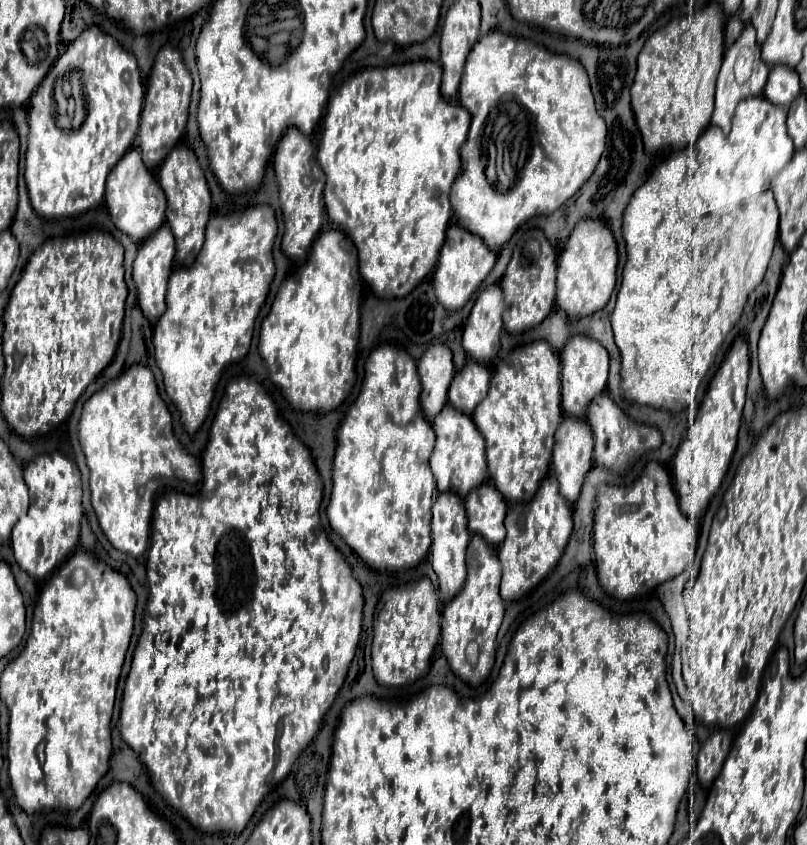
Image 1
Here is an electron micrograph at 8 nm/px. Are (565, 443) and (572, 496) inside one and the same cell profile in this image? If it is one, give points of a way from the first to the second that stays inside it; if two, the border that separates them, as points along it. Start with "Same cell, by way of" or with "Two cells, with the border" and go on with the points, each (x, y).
Same cell, by way of (573, 476)

